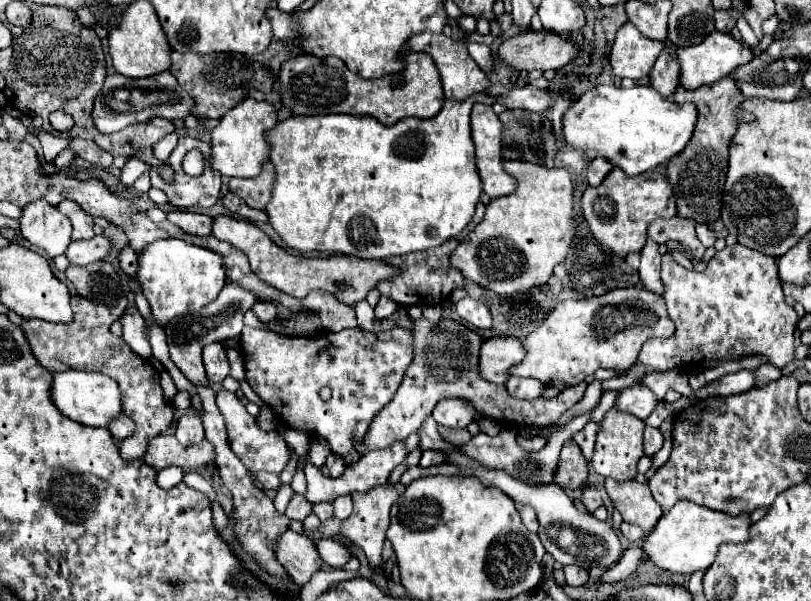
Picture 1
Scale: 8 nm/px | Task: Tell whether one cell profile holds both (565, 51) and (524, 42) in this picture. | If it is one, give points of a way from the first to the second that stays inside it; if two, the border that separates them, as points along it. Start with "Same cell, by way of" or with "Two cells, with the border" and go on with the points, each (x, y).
Same cell, by way of (563, 56), (534, 44)

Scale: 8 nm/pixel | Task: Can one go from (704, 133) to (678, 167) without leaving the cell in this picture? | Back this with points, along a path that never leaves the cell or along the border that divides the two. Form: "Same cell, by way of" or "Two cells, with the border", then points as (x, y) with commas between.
Same cell, by way of (693, 149)

